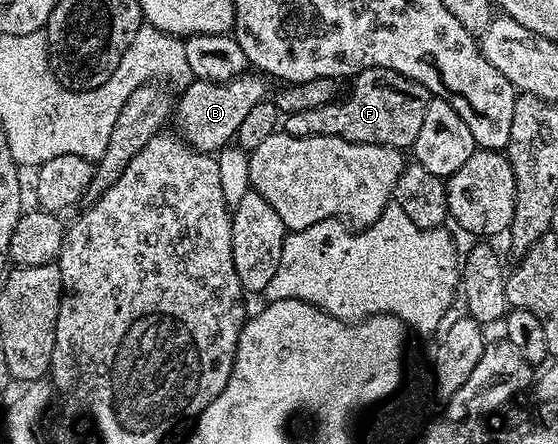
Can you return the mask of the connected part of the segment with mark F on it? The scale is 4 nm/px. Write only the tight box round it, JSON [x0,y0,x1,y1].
[284,69,432,151]

